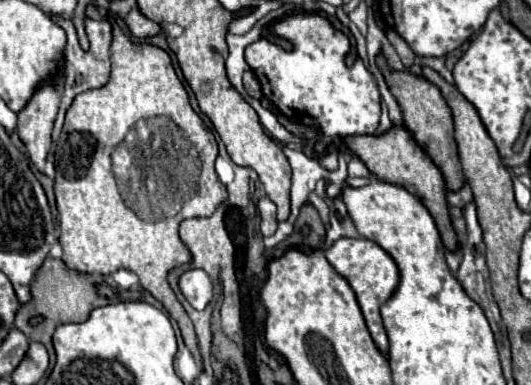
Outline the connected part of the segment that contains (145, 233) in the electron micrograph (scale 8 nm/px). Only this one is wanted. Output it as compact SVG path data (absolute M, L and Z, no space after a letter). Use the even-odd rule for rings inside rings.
M115 25L111 43L111 79L101 89L91 89L89 93L81 93L75 97L65 117L57 155L59 165L55 165L55 197L61 227L59 243L63 247L65 265L79 273L109 275L119 269L137 273L141 285L153 297L157 297L169 311L169 315L179 323L185 345L195 355L197 363L201 363L193 323L181 303L175 299L175 293L167 283L167 273L177 265L191 263L191 251L179 239L179 223L189 217L213 215L213 211L227 199L227 189L217 179L213 167L217 159L217 141L203 119L191 109L187 91L183 89L183 83L171 67L171 57L155 45L129 41L125 33ZM157 115L165 115L181 127L187 139L195 145L203 167L195 197L189 199L175 217L167 217L161 221L143 221L123 203L119 195L117 181L111 169L111 153L113 147L117 147L125 139L127 131L133 129L139 119Z

